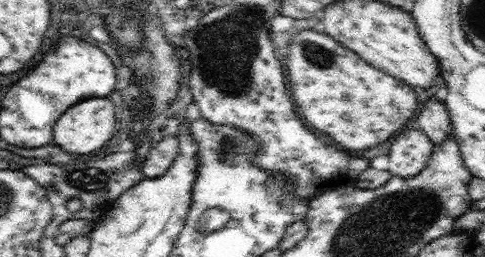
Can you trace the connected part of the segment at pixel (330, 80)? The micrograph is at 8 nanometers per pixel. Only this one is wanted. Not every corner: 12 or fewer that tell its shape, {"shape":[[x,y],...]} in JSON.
{"shape":[[330,35],[290,41],[303,119],[347,149],[389,140],[413,87]]}

